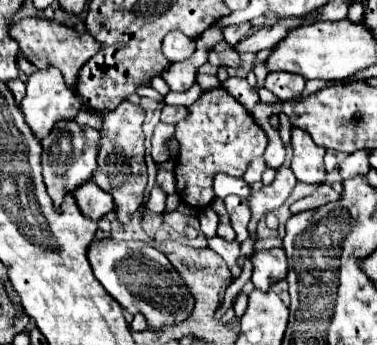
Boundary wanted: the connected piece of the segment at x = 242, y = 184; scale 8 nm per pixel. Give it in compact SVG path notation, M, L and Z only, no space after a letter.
M217 174L213 188L215 188L217 198L221 198L221 200L227 198L229 194L237 194L241 198L251 196L251 186L243 178L233 178L233 176L227 176L227 174Z

